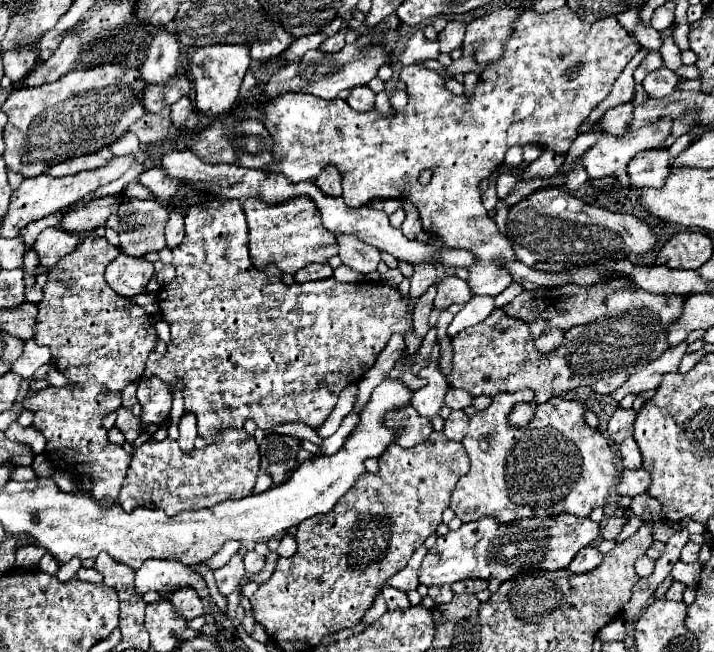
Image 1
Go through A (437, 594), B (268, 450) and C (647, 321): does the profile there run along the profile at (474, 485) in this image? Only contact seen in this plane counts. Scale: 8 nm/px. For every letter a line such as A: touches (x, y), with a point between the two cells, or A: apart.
A: apart
B: apart
C: touches (530, 390)

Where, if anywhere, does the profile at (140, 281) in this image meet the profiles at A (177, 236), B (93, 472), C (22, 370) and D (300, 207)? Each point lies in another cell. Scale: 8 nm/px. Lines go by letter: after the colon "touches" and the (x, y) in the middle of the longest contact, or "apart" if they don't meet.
A: apart
B: touches (108, 283)
C: apart
D: apart

